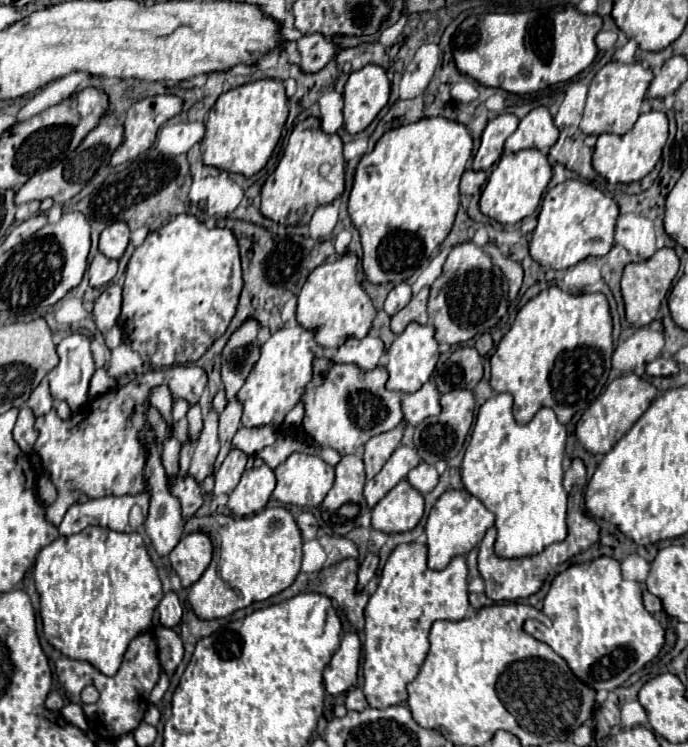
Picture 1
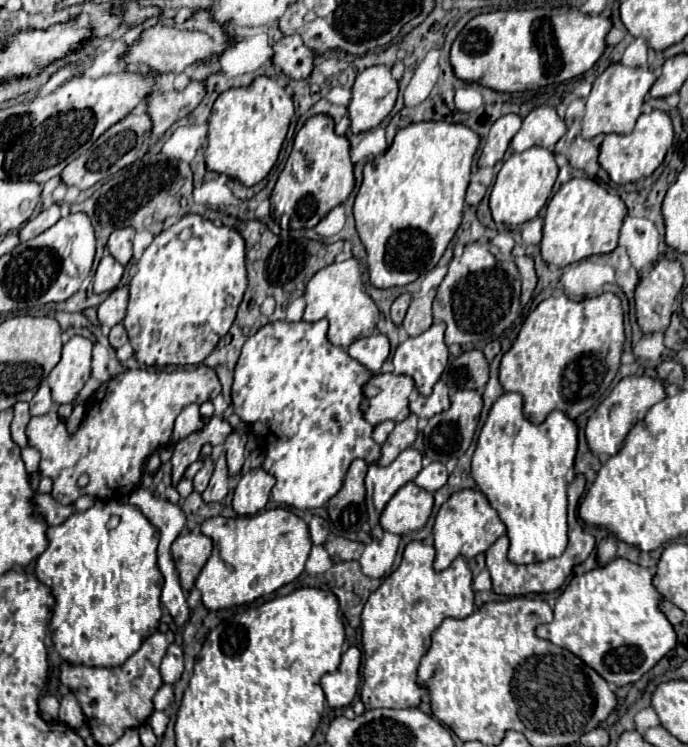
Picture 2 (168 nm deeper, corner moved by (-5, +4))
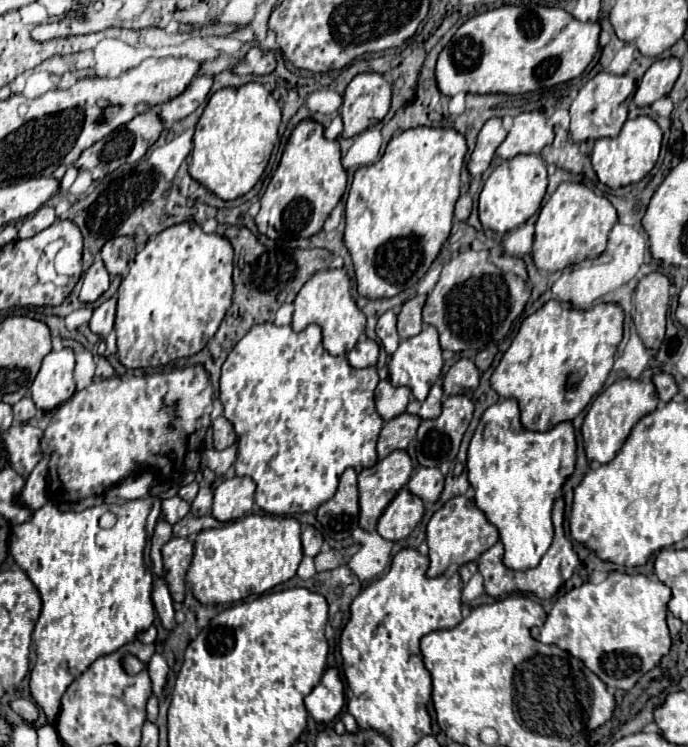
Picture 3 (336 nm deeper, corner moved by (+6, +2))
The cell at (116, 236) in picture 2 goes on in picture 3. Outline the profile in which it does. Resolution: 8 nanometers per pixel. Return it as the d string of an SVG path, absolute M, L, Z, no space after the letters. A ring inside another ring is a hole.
M121 236L121 238L113 238L109 240L103 250L101 250L101 258L105 262L105 268L111 276L119 276L127 270L129 260L135 256L135 240L129 236Z

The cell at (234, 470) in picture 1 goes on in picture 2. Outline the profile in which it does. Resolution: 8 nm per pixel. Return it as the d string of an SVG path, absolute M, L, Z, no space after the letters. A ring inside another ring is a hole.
M232 432L226 438L224 446L226 446L226 458L228 458L228 472L230 476L236 476L244 466L244 440L240 434Z

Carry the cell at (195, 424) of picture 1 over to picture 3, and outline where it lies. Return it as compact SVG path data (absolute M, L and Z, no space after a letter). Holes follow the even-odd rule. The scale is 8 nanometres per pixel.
M155 492L125 504L101 504L83 512L59 512L57 506L45 504L41 510L33 512L29 522L11 526L9 554L27 572L43 600L41 616L33 630L37 660L31 670L29 690L37 706L43 708L51 726L55 724L61 708L61 696L65 694L67 686L79 678L97 658L119 650L127 642L133 642L139 632L153 624L153 564L149 560L149 546L159 514L161 502ZM107 510L117 516L117 524L109 530L103 530L99 526L99 518Z

